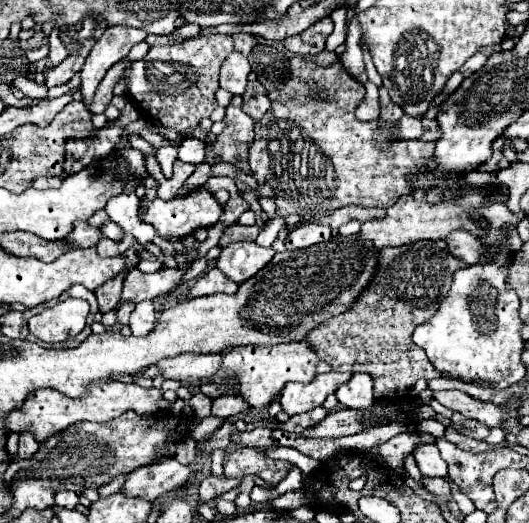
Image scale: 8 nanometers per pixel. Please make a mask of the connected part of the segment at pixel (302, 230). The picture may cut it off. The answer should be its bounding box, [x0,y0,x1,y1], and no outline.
[285,224,331,250]

